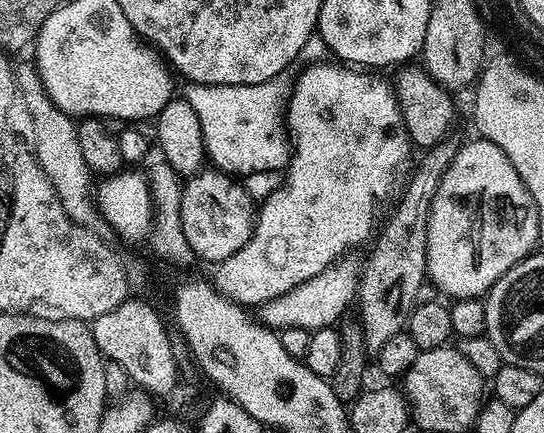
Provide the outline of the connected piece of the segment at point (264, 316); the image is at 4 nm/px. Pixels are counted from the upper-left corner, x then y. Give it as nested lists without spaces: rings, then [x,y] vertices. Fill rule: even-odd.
[[[342,262],[334,266],[327,267],[316,276],[301,282],[288,292],[266,300],[258,309],[258,319],[266,327],[272,330],[282,330],[284,328],[306,328],[314,330],[317,328],[330,328],[338,325],[341,317],[352,307],[359,290],[360,269],[346,268]]]

